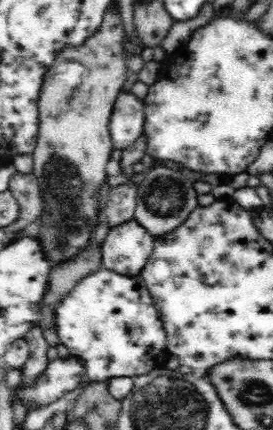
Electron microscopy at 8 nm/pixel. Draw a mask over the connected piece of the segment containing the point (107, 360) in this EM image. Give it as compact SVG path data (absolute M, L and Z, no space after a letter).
M100 268L80 280L76 287L56 304L55 326L58 342L68 348L70 356L76 357L82 363L90 381L107 382L112 378L145 375L155 368L163 367L170 356L166 331L162 328L160 314L152 302L146 282L141 276L117 274Z

